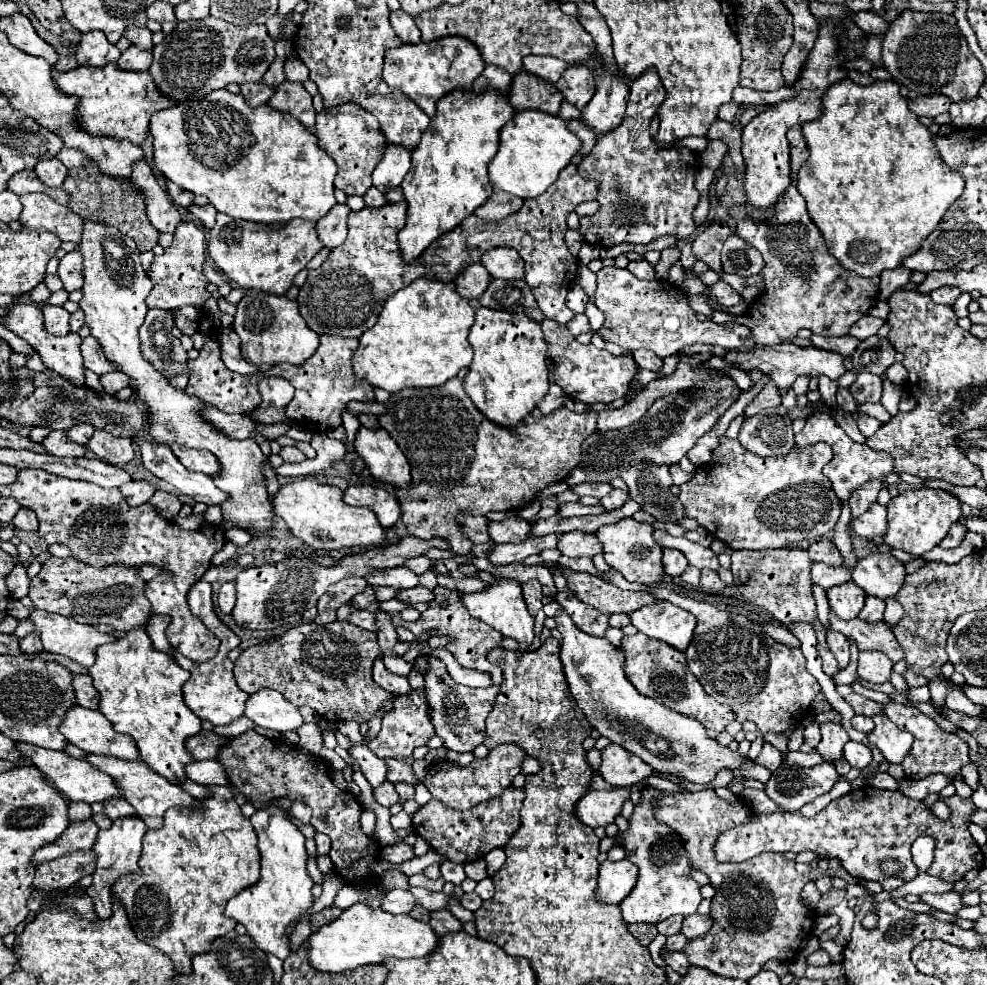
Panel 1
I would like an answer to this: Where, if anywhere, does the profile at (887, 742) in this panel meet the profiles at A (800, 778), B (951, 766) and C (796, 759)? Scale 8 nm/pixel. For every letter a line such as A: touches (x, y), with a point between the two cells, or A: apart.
A: apart
B: touches (903, 730)
C: apart

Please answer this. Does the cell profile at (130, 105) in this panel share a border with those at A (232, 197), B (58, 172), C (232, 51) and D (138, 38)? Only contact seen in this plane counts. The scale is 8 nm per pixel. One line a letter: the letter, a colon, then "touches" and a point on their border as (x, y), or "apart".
A: touches (156, 112)
B: apart
C: touches (158, 88)
D: apart

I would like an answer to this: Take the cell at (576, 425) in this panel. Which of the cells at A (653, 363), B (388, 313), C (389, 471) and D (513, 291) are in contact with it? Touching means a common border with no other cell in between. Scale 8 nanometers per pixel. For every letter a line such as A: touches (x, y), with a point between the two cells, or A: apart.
A: apart
B: touches (423, 387)
C: touches (403, 454)
D: apart

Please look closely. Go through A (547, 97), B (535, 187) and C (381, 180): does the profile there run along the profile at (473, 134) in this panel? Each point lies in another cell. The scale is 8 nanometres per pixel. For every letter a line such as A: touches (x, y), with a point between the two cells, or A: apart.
A: touches (510, 104)
B: touches (497, 151)
C: touches (409, 169)

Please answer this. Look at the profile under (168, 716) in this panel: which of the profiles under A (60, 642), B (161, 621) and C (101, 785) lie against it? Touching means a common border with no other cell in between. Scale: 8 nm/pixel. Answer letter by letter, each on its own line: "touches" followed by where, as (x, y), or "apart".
A: touches (96, 650)
B: touches (151, 642)
C: apart

